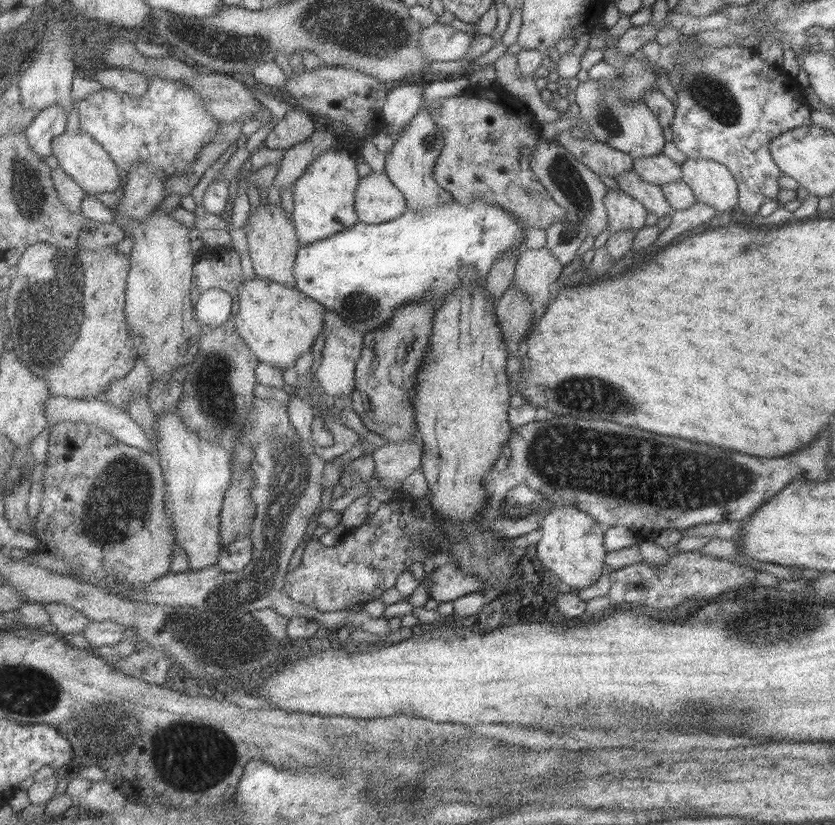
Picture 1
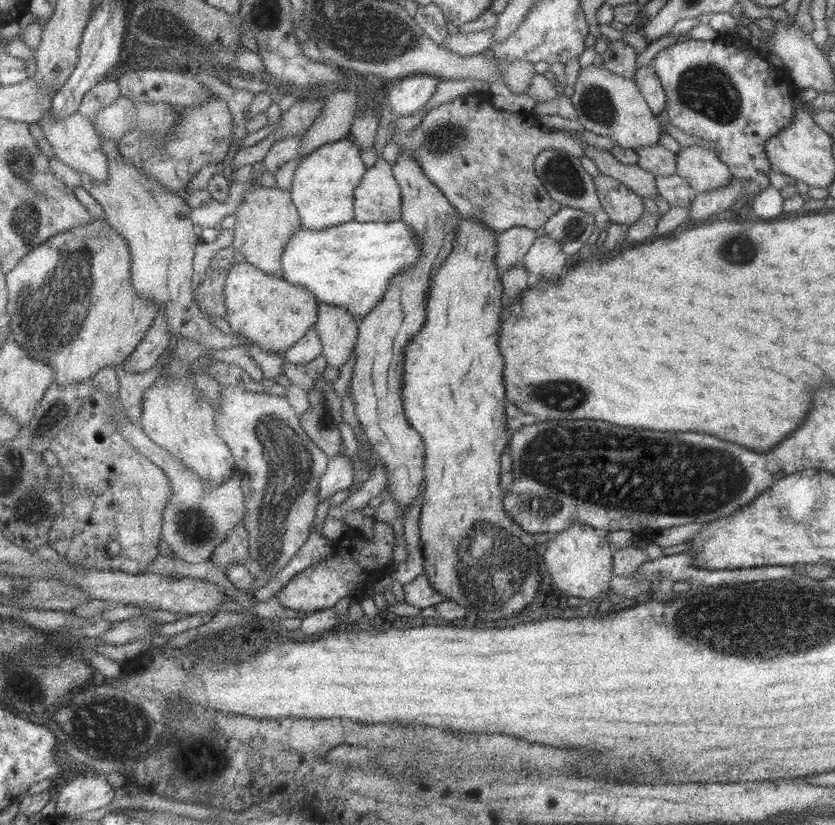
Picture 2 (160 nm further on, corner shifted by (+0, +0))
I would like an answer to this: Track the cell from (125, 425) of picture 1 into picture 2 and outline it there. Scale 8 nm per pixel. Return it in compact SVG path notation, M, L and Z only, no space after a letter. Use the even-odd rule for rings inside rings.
M128 420L120 429L125 440L163 469L171 481L173 494L163 512L162 540L170 547L173 554L191 564L212 560L217 548L225 544L230 530L239 526L247 514L246 497L242 485L243 474L237 471L226 483L220 484L216 489L210 489L197 472L187 468L169 450L153 442L141 424Z

